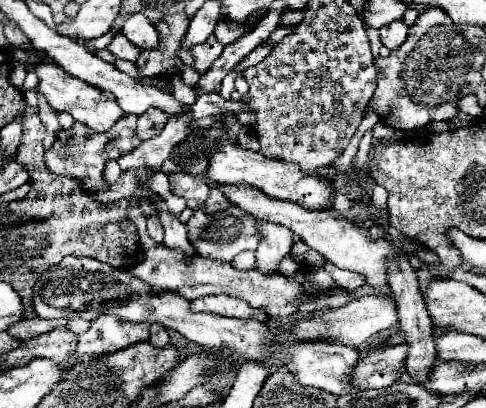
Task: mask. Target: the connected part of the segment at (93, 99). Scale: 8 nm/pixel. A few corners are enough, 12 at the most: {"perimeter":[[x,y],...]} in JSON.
{"perimeter":[[37,63],[37,91],[93,131],[109,131],[125,113],[115,97]]}

